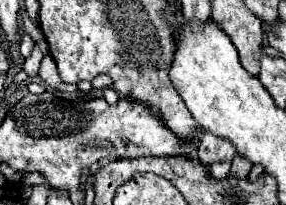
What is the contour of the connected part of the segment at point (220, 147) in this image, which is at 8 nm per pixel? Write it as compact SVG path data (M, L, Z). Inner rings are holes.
M203 133L201 137L201 143L199 143L199 161L203 165L213 165L213 163L221 163L221 161L233 161L235 157L235 149L233 145L225 139L219 139L219 137L213 137L209 133Z

